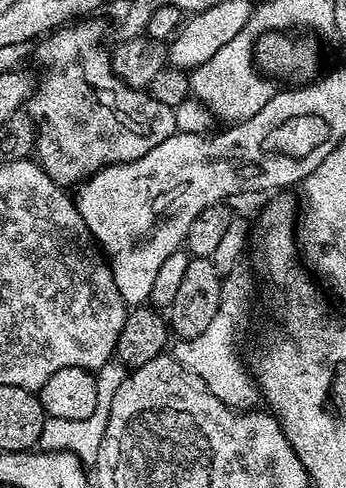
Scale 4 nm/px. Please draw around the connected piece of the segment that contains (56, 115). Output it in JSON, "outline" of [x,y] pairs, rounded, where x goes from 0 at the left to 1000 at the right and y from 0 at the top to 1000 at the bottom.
{"outline":[[[228,43],[188,51],[127,74],[104,90],[101,121],[130,135],[118,162],[104,164],[78,230],[104,260],[101,326],[162,375],[199,387],[260,367],[280,350],[335,334],[376,334],[413,314],[436,314],[448,297],[483,289],[512,268],[512,232],[497,219],[451,205],[428,184],[396,184],[361,172],[324,141],[318,107],[303,105],[292,78],[303,55],[292,47]]]}

